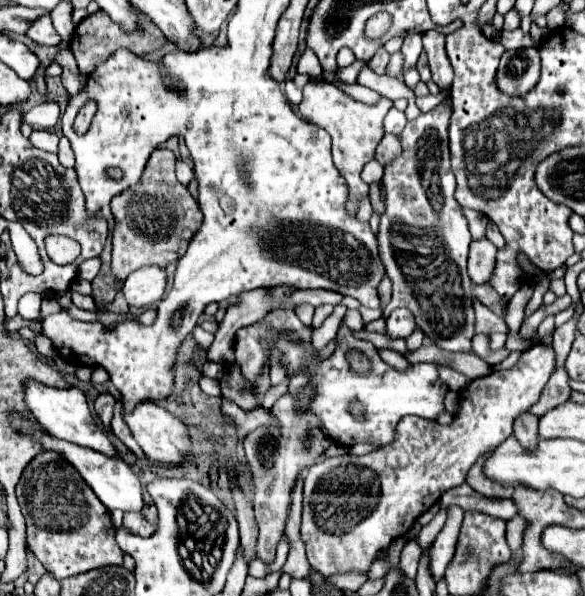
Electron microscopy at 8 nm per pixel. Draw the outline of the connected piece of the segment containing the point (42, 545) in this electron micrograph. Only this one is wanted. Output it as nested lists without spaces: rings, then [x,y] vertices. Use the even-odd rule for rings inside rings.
[[[46,452],[38,454],[22,472],[16,496],[26,518],[28,548],[58,580],[100,566],[122,564],[122,550],[116,544],[116,528],[110,522],[110,512],[62,458]]]

